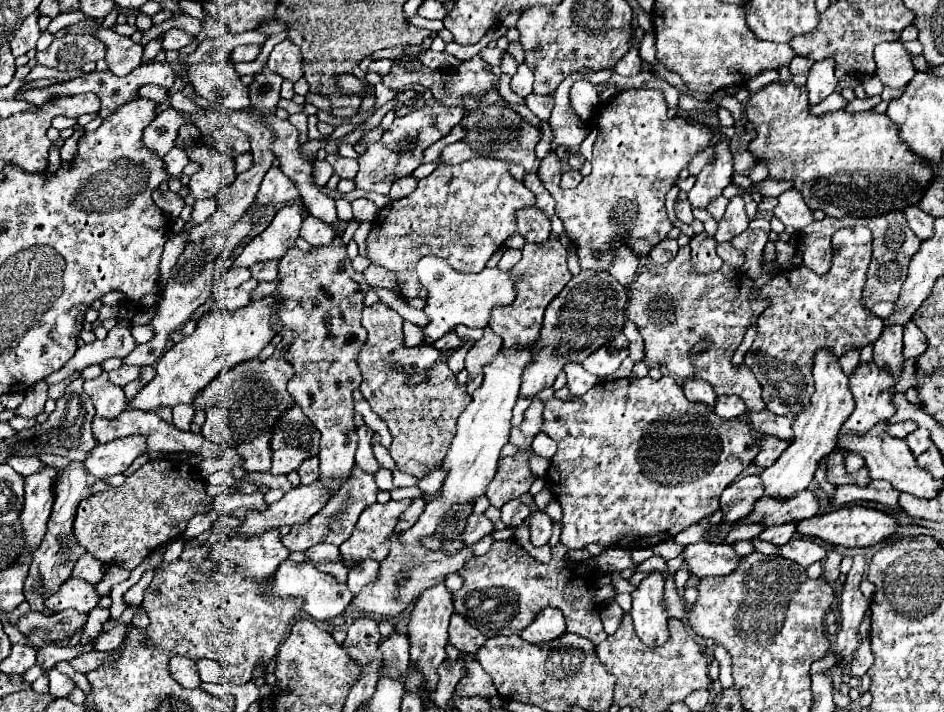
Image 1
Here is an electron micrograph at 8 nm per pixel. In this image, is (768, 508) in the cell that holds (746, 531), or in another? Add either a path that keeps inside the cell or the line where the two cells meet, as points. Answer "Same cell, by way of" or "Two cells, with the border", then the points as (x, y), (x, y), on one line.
Two cells, with the border (722, 540), (726, 539), (726, 536), (729, 534), (729, 531), (732, 528), (742, 525), (743, 523), (754, 523), (757, 521), (763, 521), (765, 527)

